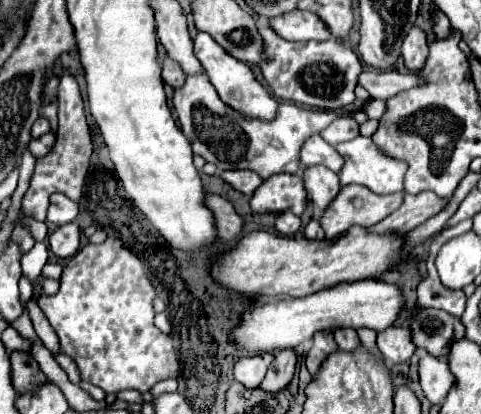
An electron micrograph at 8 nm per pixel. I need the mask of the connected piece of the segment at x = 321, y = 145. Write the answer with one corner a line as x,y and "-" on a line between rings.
310,136
304,142
300,160
304,166
314,166
314,164
324,164
334,172
340,172
344,166
344,158
330,146
328,142
322,140
322,136

